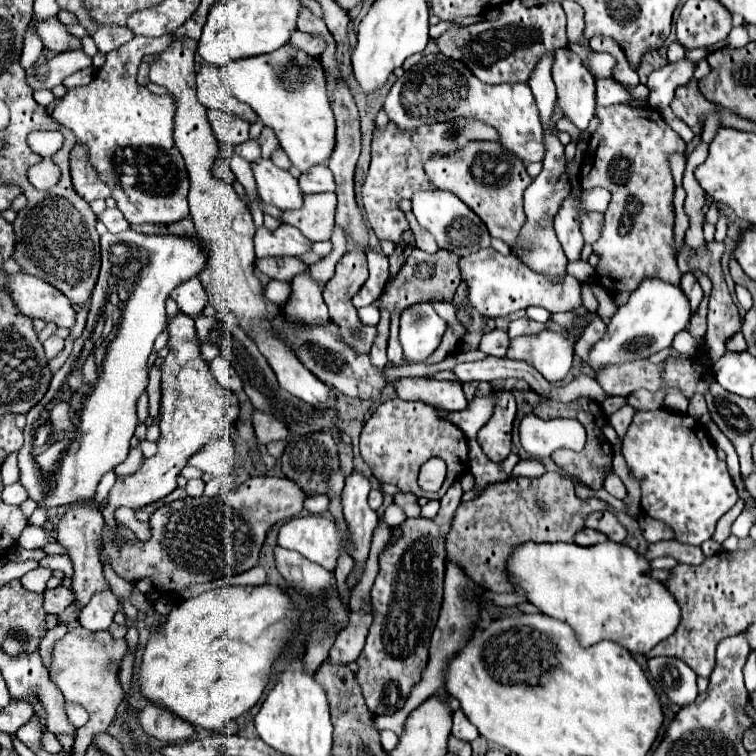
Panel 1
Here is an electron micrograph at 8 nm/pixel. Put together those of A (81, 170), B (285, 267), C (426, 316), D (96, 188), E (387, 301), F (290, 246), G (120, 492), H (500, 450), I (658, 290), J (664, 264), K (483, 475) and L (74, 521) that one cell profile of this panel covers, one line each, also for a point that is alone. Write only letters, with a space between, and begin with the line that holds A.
A D
B
C
E
F
G
H
I
J
K
L

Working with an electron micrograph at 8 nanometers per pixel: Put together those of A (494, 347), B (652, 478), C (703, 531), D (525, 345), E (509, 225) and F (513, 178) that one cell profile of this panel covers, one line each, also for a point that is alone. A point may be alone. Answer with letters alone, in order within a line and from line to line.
A
B C
D
E F

